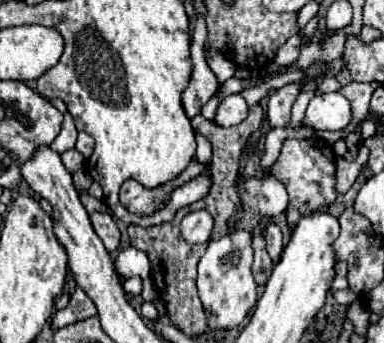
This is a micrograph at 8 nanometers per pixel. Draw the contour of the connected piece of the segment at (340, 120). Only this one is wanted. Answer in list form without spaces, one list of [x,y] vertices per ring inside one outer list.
[[[341,92],[315,96],[305,112],[305,126],[315,130],[345,130],[353,120],[351,102]]]

